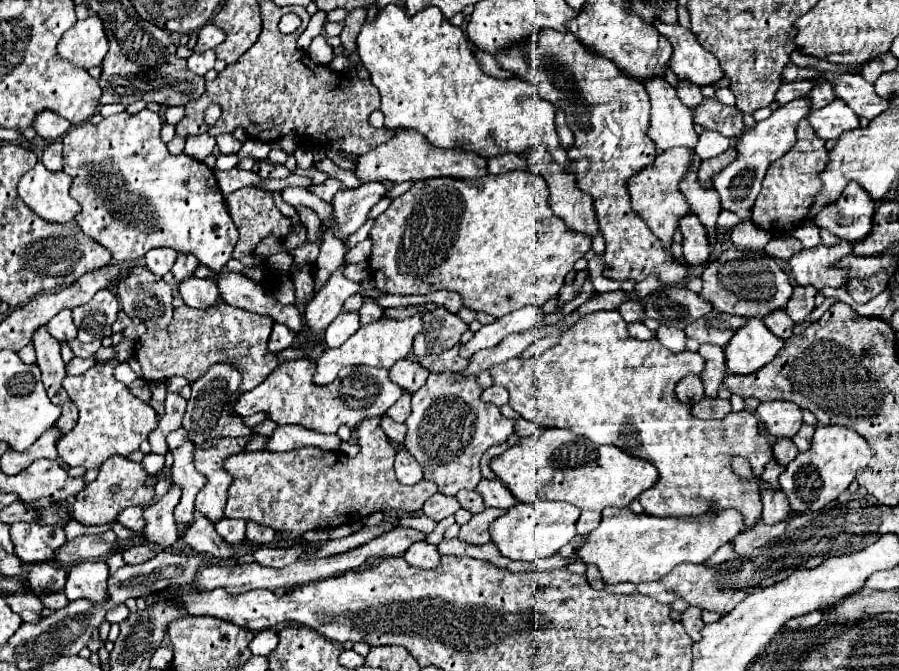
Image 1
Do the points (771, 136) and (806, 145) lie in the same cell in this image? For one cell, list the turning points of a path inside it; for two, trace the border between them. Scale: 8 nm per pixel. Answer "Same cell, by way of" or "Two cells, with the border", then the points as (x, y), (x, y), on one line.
Two cells, with the border (761, 190), (762, 181), (766, 176), (768, 167), (780, 159), (780, 157), (783, 157), (796, 144), (797, 124), (802, 119), (808, 117)

